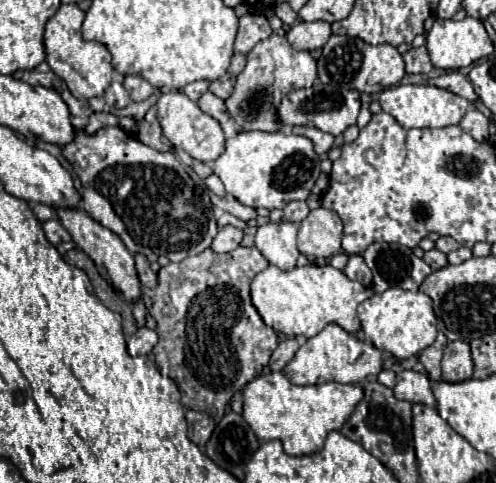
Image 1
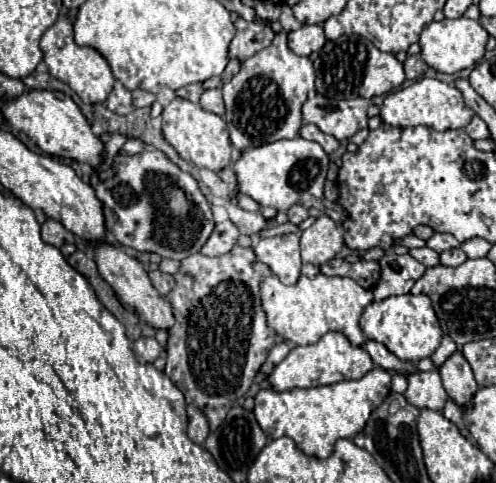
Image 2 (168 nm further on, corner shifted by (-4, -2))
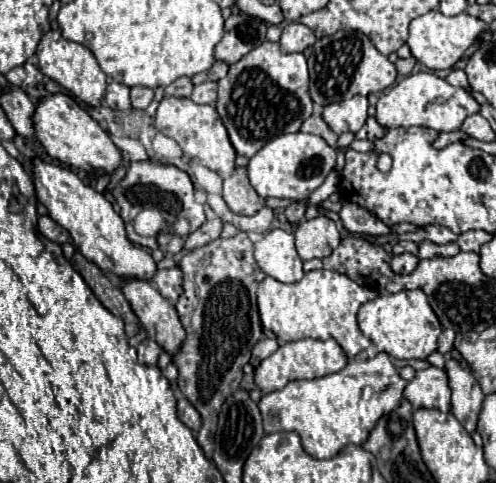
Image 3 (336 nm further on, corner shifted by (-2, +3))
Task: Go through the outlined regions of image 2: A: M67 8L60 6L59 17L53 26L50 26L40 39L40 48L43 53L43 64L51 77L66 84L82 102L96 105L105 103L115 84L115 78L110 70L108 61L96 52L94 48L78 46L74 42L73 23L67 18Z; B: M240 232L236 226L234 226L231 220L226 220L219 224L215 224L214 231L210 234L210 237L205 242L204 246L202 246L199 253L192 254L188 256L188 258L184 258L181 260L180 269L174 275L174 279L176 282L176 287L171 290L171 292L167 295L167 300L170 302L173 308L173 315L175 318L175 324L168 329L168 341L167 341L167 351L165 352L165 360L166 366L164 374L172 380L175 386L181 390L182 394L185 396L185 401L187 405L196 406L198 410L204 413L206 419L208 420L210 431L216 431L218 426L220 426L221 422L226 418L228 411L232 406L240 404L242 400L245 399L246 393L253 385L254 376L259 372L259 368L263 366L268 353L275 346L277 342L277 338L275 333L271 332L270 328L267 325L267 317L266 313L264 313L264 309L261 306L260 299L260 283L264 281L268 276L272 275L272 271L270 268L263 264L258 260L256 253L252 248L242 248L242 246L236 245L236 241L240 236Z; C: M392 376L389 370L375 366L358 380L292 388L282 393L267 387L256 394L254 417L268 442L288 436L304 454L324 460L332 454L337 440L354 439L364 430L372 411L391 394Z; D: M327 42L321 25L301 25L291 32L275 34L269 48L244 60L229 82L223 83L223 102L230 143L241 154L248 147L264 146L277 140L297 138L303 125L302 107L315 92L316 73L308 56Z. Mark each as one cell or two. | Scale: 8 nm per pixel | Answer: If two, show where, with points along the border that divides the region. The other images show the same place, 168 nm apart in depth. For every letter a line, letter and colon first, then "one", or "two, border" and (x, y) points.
A: one
B: two, border (235, 245), (226, 253), (220, 255), (210, 256), (199, 253)
C: one
D: two, border (287, 33), (287, 45), (295, 53), (307, 57)

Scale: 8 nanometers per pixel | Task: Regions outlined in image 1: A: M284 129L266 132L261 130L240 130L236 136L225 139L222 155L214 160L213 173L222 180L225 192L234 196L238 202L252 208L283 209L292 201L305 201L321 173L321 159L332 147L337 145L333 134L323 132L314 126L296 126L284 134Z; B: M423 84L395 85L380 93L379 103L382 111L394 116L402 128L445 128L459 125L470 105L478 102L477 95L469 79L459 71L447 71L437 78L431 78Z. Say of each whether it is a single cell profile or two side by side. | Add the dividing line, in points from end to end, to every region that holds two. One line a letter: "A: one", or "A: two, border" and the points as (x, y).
A: two, border (289, 131), (307, 137), (313, 149), (321, 156)
B: two, border (426, 83), (453, 91), (464, 97), (470, 104)

